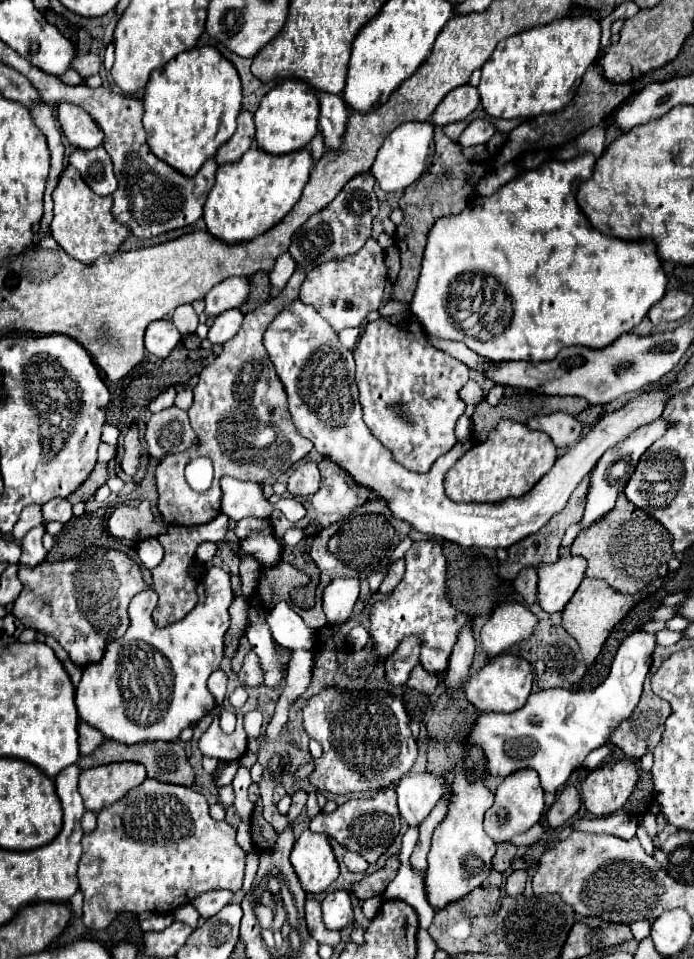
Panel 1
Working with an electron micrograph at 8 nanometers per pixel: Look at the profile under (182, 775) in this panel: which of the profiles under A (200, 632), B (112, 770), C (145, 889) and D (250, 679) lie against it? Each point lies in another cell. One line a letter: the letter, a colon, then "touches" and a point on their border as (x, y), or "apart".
A: touches (140, 741)
B: touches (121, 761)
C: touches (169, 782)
D: apart

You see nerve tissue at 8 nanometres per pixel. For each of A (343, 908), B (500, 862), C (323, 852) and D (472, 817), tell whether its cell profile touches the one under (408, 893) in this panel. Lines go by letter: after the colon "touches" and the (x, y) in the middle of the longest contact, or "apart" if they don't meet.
A: apart
B: apart
C: apart
D: touches (426, 894)

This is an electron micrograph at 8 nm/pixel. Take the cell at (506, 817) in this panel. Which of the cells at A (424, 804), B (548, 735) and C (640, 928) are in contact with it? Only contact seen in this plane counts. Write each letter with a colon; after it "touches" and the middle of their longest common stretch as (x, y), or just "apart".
A: apart
B: touches (533, 771)
C: apart

